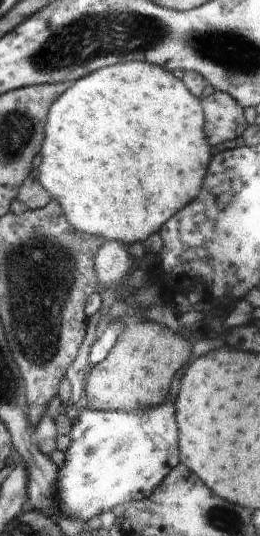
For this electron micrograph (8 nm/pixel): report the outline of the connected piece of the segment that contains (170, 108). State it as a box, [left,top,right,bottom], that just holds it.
[38,62,213,247]

